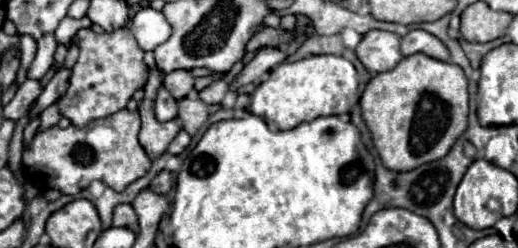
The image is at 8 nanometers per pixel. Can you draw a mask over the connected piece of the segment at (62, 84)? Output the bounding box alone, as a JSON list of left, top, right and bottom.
[31,68,71,116]

